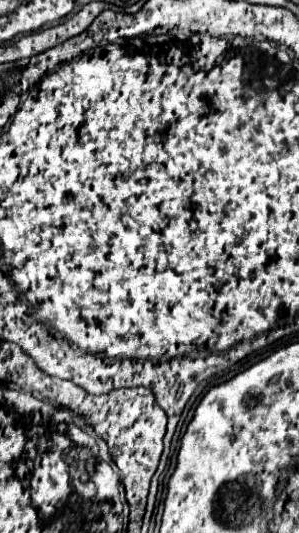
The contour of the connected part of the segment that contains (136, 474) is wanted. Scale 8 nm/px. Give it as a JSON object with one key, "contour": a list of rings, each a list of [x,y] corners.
{"contour":[[[61,380],[61,386],[55,386],[52,394],[55,402],[61,406],[64,406],[65,401],[69,401],[69,396],[86,397],[83,404],[77,408],[77,413],[80,417],[85,417],[86,424],[91,425],[95,433],[109,445],[109,455],[120,469],[120,482],[125,487],[127,504],[130,507],[145,508],[151,475],[156,472],[159,465],[167,427],[167,415],[157,405],[153,391],[145,387],[129,387],[113,389],[109,392],[109,397],[107,394],[96,396],[87,394],[71,381]]]}

